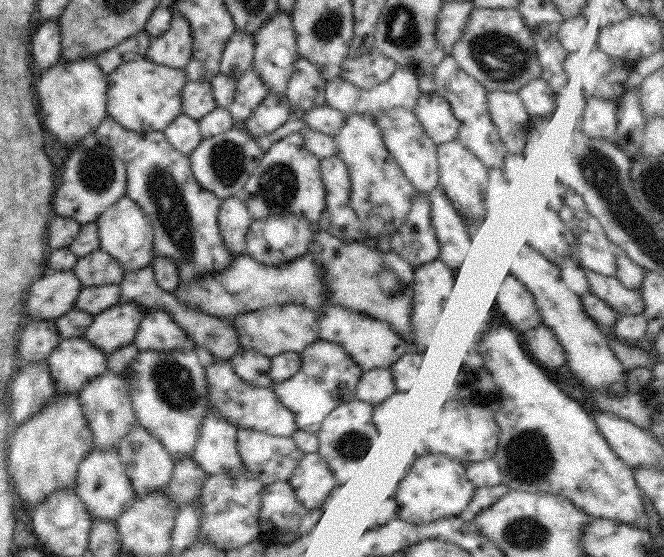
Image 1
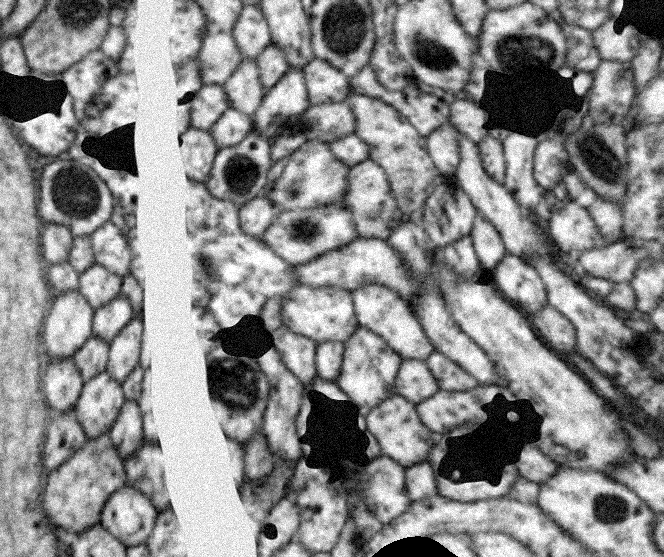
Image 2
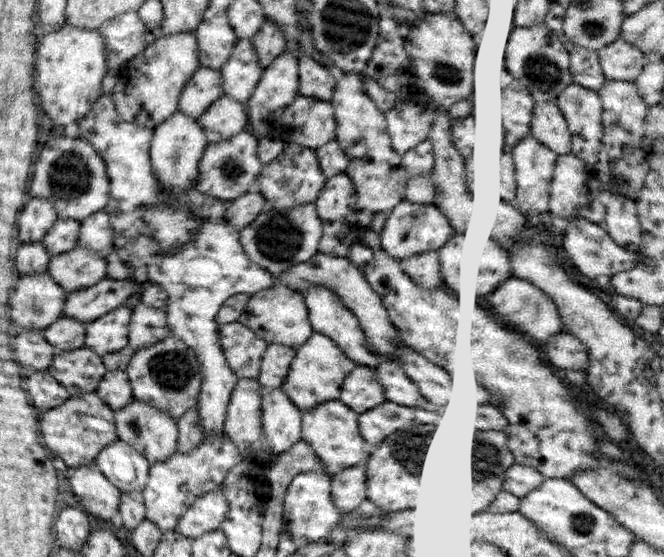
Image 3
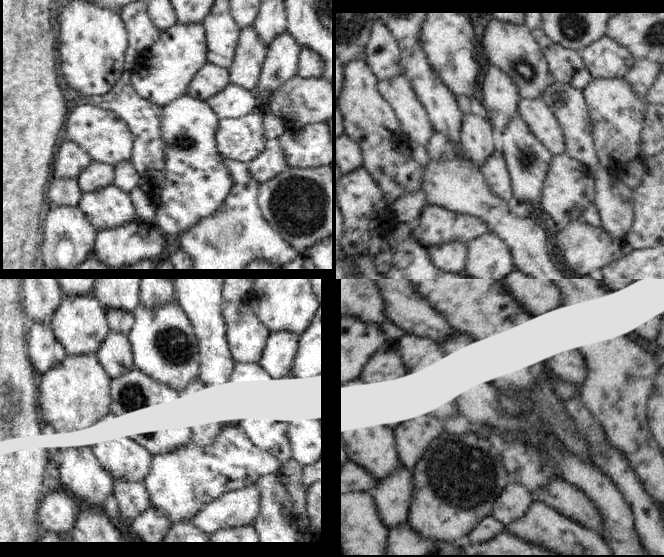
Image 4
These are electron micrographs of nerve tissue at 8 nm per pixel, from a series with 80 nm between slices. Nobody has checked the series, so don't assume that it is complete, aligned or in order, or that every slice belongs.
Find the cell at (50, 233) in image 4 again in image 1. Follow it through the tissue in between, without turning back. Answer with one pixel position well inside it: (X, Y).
(52, 295)

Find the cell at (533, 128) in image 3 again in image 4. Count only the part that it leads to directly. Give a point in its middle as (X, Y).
(537, 116)

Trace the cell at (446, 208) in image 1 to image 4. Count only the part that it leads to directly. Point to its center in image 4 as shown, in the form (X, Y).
(487, 261)

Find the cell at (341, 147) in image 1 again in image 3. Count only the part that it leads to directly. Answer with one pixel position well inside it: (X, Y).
(378, 176)

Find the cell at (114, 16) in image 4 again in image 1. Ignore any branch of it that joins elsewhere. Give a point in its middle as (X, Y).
(73, 97)

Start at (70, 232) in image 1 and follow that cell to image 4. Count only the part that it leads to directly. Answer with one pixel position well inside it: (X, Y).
(70, 159)

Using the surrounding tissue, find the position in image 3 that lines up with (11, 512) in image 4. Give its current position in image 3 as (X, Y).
(27, 515)

